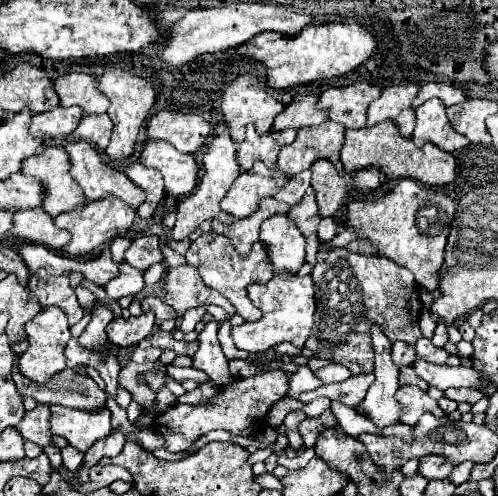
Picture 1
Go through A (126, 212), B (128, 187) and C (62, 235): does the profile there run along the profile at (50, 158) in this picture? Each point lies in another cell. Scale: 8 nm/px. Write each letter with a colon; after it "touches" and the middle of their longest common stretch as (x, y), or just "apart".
A: touches (70, 210)
B: touches (72, 175)
C: touches (47, 212)

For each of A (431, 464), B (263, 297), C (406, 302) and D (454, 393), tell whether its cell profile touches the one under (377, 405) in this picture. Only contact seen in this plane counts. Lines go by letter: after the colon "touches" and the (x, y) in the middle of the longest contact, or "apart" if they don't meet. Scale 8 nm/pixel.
A: apart
B: apart
C: touches (382, 330)
D: apart

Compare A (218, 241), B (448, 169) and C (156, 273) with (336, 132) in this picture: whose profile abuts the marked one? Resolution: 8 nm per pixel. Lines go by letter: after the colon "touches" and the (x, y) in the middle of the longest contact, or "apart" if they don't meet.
A: apart
B: touches (340, 149)
C: apart

